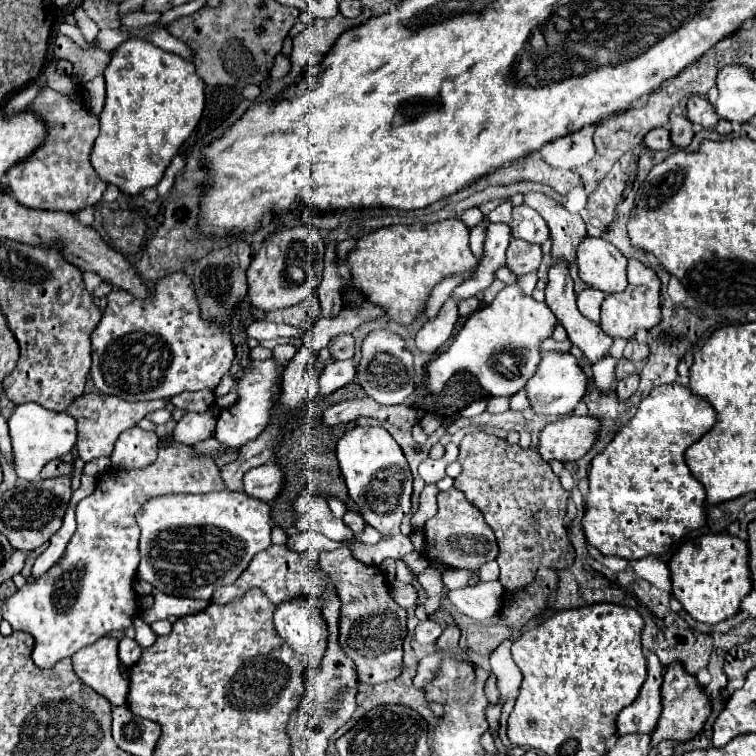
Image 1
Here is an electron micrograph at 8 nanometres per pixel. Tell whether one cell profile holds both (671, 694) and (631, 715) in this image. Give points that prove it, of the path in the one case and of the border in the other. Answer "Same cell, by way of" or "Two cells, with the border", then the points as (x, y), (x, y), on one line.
Two cells, with the border (651, 735), (652, 732), (656, 729), (656, 724), (657, 721), (660, 719), (660, 714), (662, 711), (661, 685), (663, 682), (664, 668)

